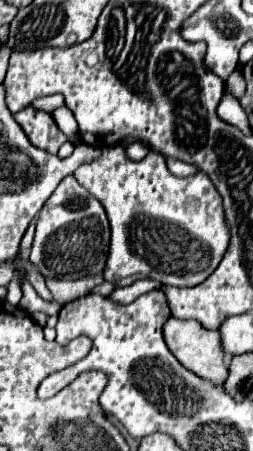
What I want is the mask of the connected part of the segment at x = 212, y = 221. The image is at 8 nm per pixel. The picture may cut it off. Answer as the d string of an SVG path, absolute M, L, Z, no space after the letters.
M123 146L105 148L103 154L79 166L73 176L77 182L89 190L105 208L111 222L111 250L103 276L115 286L129 286L139 278L151 278L161 284L171 286L197 286L207 280L229 248L229 228L225 224L223 200L205 172L197 172L189 178L177 178L169 172L165 158L159 152L149 150L149 154L139 160L127 160Z

